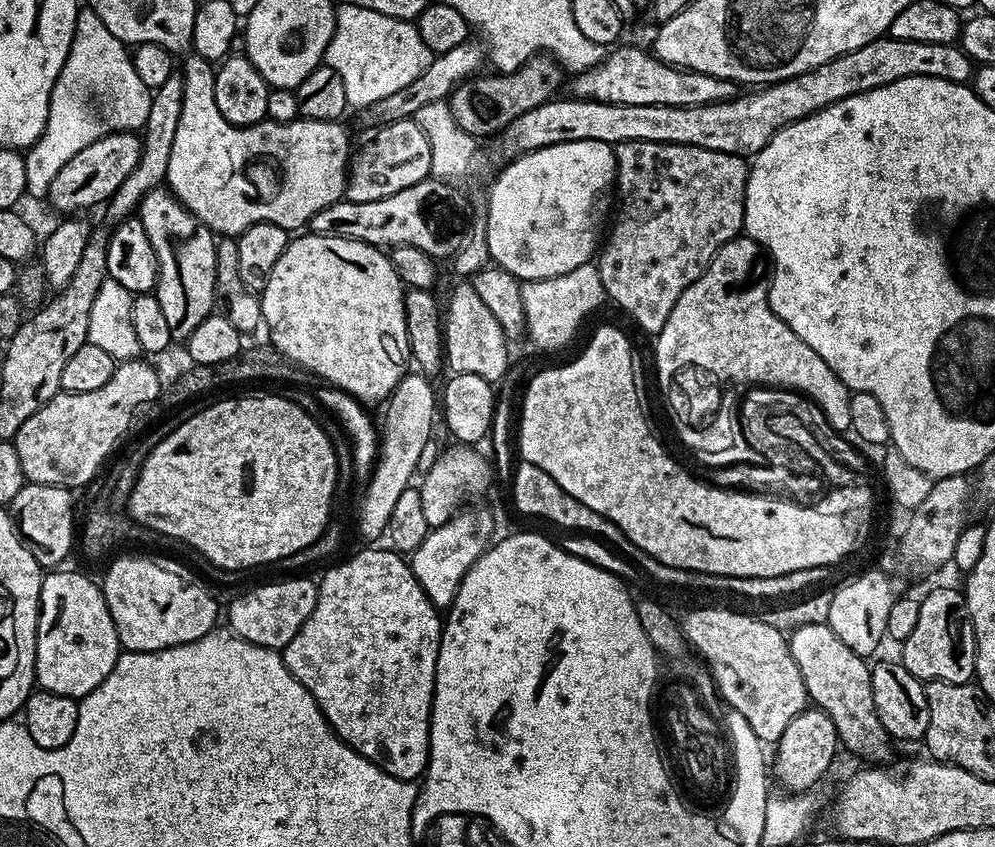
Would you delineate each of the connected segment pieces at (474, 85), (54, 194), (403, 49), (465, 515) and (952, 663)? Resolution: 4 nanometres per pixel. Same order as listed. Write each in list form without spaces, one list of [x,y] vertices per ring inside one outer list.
[[[535,55],[514,73],[494,76],[477,74],[471,80],[462,81],[447,99],[449,110],[466,134],[475,138],[492,136],[495,132],[497,135],[503,133],[510,122],[514,122],[514,118],[526,114],[526,110],[534,110],[534,106],[542,106],[547,100],[553,99],[561,91],[560,74],[561,65],[552,56]]]
[[[109,131],[108,135],[98,138],[98,142],[90,142],[86,150],[78,150],[66,166],[54,174],[54,182],[50,182],[47,203],[50,202],[60,214],[76,214],[79,208],[92,208],[95,204],[103,205],[126,182],[126,174],[138,166],[141,137],[136,132]]]
[[[345,2],[336,4],[336,25],[324,51],[323,63],[334,69],[338,78],[342,78],[349,109],[359,110],[374,102],[382,102],[382,98],[390,98],[390,94],[398,94],[398,90],[406,90],[406,86],[410,86],[410,82],[414,82],[414,78],[418,78],[418,74],[422,74],[430,66],[433,58],[434,54],[426,46],[426,42],[422,42],[422,34],[418,34],[413,21],[399,20],[377,10]]]
[[[472,508],[469,512],[464,511],[457,511],[444,525],[433,527],[428,537],[410,554],[414,578],[418,578],[418,586],[422,586],[426,598],[430,598],[437,610],[447,610],[452,605],[466,570],[478,562],[480,555],[494,540],[492,531],[496,524],[486,509]]]
[[[936,588],[920,600],[918,623],[910,638],[902,642],[902,663],[914,678],[922,682],[941,680],[951,684],[966,684],[976,674],[976,635],[968,616],[968,602],[963,591],[956,588]]]

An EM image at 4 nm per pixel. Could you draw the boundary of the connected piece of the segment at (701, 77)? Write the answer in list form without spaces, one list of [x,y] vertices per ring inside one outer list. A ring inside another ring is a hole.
[[[616,46],[607,53],[603,63],[571,77],[571,95],[578,100],[597,100],[630,106],[706,106],[723,100],[733,100],[738,85],[714,74],[702,74],[689,68],[676,68],[662,62],[651,51]]]

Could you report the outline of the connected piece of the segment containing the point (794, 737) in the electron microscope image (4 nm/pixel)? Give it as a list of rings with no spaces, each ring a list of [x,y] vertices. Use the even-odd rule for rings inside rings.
[[[809,706],[798,714],[798,717],[786,726],[782,732],[782,738],[775,741],[774,748],[776,754],[772,757],[772,776],[783,787],[783,791],[790,794],[804,794],[808,789],[814,787],[829,770],[837,750],[840,750],[840,743],[837,738],[837,731],[834,727],[834,722],[830,716],[815,706]]]

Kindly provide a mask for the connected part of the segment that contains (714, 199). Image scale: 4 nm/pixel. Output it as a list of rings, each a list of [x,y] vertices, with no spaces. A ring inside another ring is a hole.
[[[622,142],[615,145],[614,151],[616,153],[615,191],[618,193],[618,207],[615,209],[610,231],[598,252],[602,286],[605,297],[609,301],[613,300],[642,331],[655,334],[662,330],[662,326],[666,326],[666,318],[670,318],[670,310],[674,310],[674,302],[678,302],[678,298],[682,298],[685,290],[694,282],[698,282],[701,274],[708,269],[710,262],[716,256],[716,251],[735,236],[741,235],[744,227],[744,199],[746,198],[746,182],[750,164],[743,156],[722,154],[718,150],[702,150],[702,146],[682,146],[681,144],[663,144],[662,142]]]

